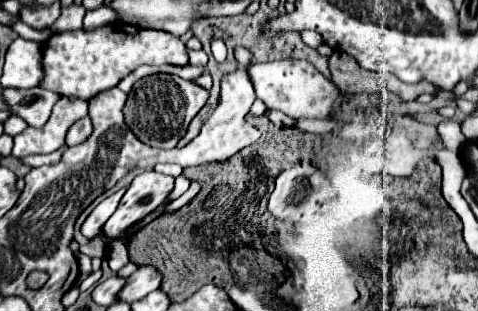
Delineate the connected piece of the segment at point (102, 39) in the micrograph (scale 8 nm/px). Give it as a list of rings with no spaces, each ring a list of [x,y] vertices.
[[[114,22],[96,30],[74,30],[70,34],[54,34],[44,50],[44,72],[46,76],[42,78],[40,86],[58,92],[60,96],[70,96],[70,98],[84,98],[90,100],[94,94],[104,92],[108,88],[114,88],[124,76],[128,76],[134,68],[138,68],[140,64],[178,64],[184,66],[188,62],[188,54],[186,54],[186,46],[172,34],[162,32],[162,30],[144,30],[138,26],[128,26],[124,22]]]

